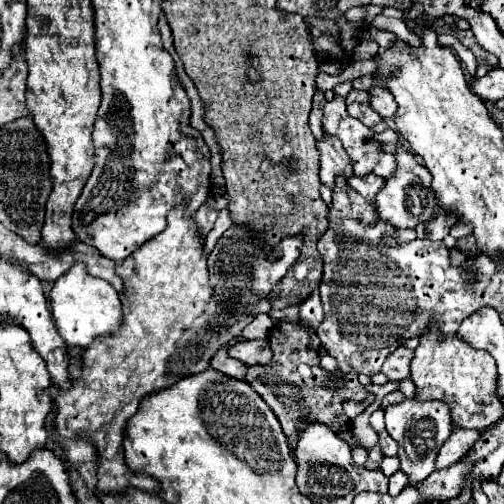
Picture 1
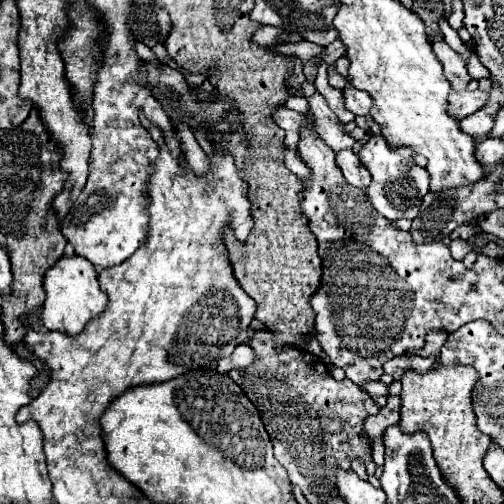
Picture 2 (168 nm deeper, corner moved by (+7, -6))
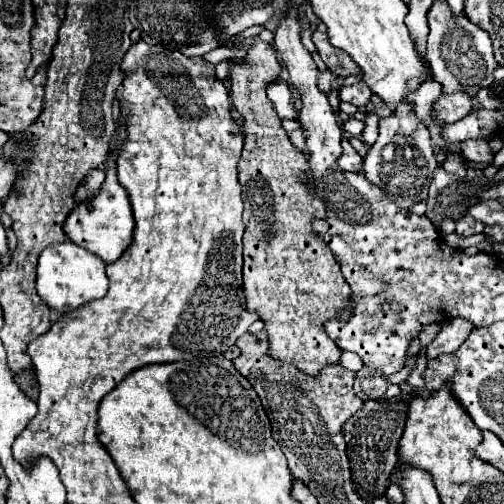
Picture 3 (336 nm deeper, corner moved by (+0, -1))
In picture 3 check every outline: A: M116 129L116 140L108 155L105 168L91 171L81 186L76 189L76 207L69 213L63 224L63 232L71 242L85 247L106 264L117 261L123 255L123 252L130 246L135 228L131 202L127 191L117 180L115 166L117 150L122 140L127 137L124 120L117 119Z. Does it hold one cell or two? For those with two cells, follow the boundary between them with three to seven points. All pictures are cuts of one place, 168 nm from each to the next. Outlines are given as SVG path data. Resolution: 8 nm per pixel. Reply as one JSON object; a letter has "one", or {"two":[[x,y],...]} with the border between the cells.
{"A":{"two":[[105,168],[105,178],[97,194],[90,199],[77,202]]}}

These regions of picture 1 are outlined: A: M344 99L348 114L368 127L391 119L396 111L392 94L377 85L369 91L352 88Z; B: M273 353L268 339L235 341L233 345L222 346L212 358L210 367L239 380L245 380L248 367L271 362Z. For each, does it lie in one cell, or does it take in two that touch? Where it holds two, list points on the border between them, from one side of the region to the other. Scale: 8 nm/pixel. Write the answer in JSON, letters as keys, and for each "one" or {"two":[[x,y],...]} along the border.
{"A":{"two":[[368,91],[368,104],[382,120]]},"B":{"two":[[228,345],[226,353],[236,360],[240,360],[247,367]]}}

